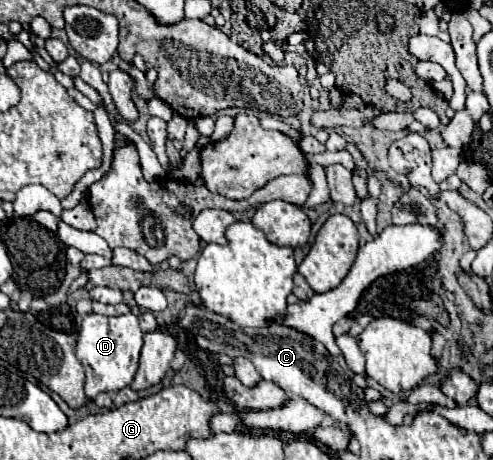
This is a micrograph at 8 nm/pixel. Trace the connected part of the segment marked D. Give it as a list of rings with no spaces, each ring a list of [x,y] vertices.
[[[86,314],[78,332],[78,344],[76,344],[76,358],[84,366],[86,382],[84,382],[84,394],[88,400],[94,400],[100,392],[112,392],[120,390],[124,386],[130,386],[134,380],[134,374],[138,370],[138,356],[142,348],[142,336],[144,332],[138,326],[138,318],[134,314],[110,318],[102,314]]]

